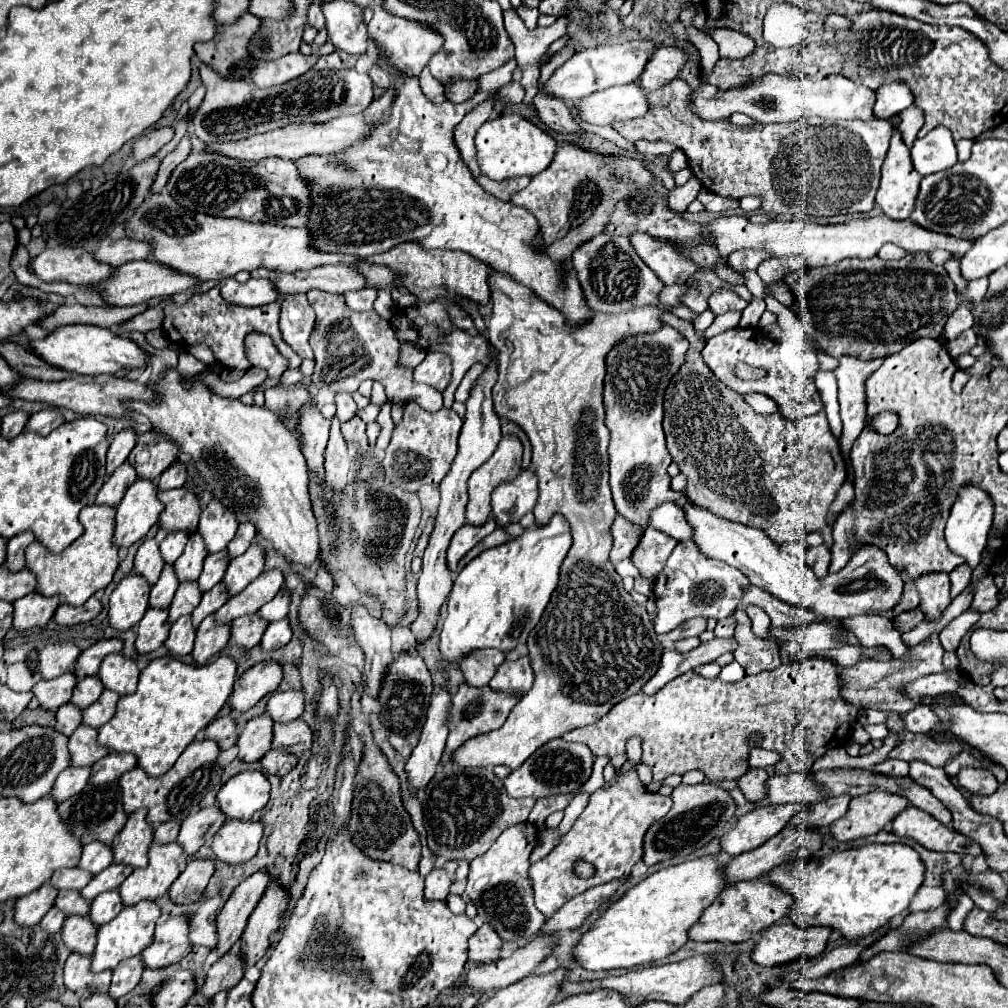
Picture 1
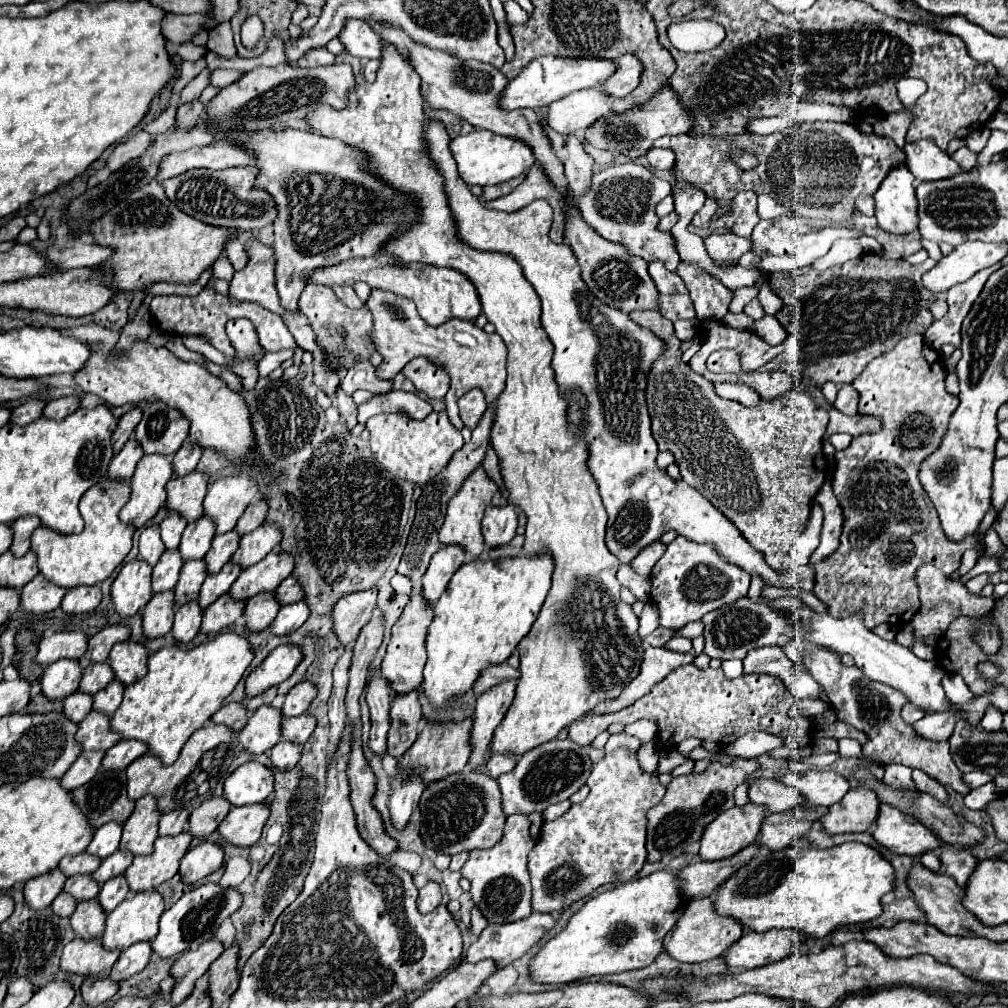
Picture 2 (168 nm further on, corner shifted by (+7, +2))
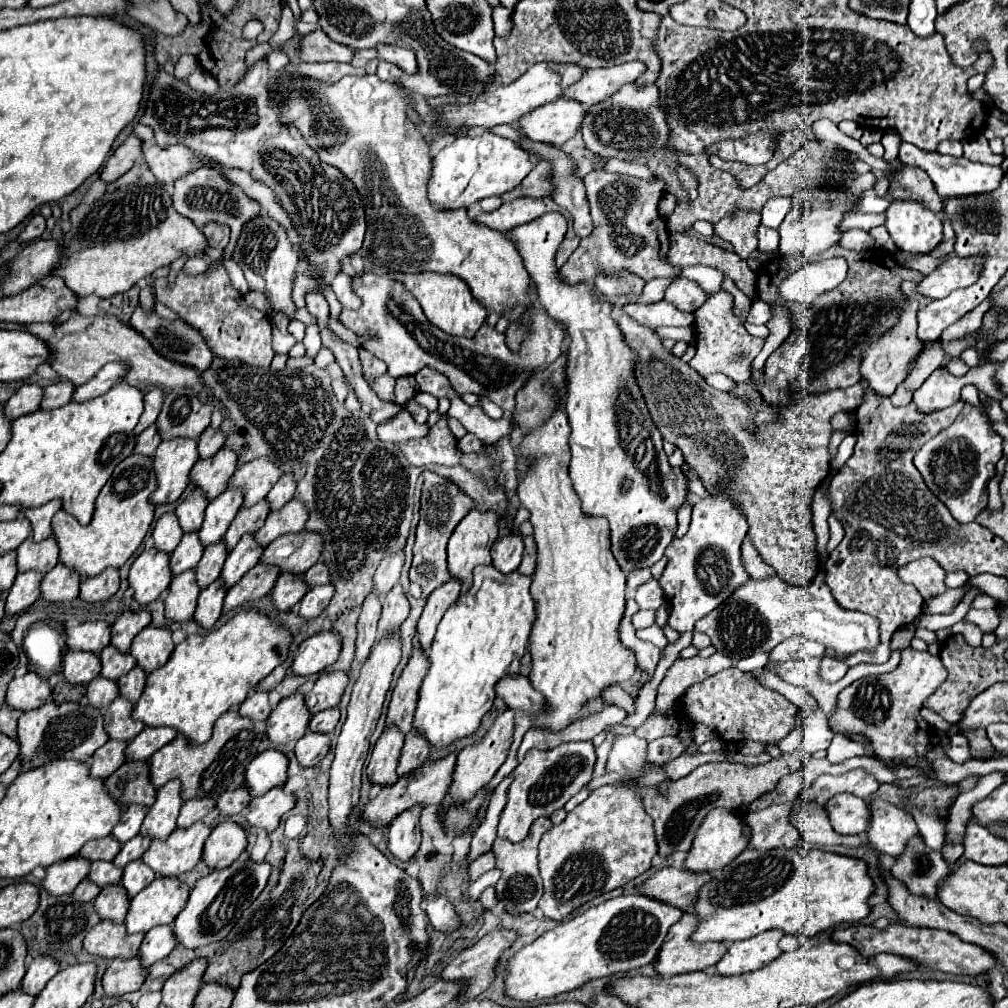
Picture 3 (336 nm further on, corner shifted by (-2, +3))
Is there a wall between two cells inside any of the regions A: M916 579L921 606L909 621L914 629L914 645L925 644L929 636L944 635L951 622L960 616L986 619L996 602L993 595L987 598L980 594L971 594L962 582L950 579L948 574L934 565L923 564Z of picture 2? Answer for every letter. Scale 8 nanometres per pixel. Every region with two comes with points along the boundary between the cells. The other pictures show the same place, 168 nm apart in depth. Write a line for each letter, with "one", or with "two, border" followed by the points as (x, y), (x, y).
A: one

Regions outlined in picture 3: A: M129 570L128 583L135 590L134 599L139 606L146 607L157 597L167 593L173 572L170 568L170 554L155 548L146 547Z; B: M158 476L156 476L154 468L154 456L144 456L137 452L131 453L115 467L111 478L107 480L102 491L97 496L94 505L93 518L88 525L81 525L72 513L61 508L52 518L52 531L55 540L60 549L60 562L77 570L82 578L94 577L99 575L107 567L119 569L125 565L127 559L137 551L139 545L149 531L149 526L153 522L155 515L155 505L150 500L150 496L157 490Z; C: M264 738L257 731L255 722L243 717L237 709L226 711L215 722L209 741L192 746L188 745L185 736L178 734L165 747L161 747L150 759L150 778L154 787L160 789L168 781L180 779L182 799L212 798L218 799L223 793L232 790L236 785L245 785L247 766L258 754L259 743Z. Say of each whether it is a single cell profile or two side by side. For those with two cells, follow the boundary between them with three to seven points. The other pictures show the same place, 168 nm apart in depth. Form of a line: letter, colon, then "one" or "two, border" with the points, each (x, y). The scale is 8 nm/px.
A: one
B: one
C: one

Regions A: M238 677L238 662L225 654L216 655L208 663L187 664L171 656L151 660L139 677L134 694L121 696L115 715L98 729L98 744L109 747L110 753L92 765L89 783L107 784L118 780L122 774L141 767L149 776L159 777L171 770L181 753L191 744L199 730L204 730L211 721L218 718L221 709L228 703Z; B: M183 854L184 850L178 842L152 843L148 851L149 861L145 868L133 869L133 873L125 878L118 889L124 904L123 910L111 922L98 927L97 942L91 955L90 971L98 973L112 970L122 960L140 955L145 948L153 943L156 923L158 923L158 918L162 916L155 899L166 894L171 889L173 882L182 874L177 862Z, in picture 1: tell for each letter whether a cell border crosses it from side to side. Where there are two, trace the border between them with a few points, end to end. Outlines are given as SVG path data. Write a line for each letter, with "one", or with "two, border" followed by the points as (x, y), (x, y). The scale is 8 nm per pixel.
A: two, border (110, 753), (112, 751), (128, 751), (135, 756), (137, 766)
B: two, border (154, 901), (152, 899), (142, 899), (131, 906), (124, 907)

